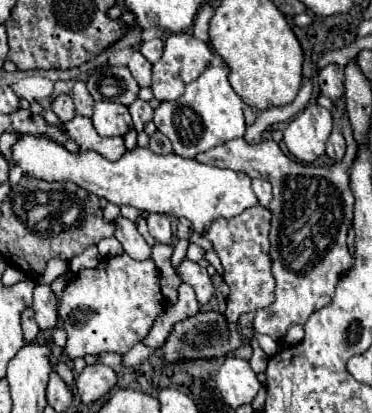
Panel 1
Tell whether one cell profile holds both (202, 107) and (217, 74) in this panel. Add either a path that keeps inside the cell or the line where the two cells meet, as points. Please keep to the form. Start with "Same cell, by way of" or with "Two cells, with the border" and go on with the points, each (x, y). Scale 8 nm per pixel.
Same cell, by way of (205, 93)

